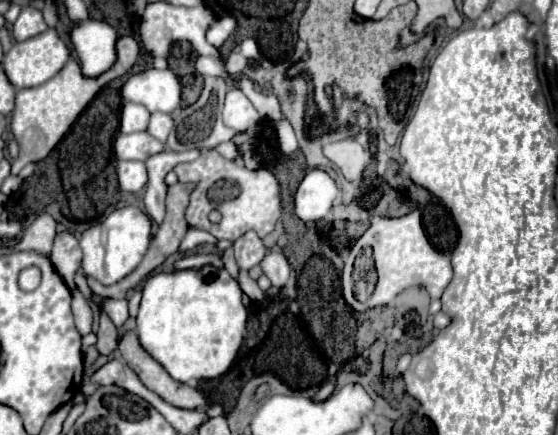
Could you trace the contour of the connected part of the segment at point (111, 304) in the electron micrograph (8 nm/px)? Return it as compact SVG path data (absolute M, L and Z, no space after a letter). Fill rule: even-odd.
M91 294L91 300L97 302L97 308L101 312L105 312L115 326L123 326L125 320L129 318L127 314L127 300L115 300L115 298L109 298L105 302L101 302L101 296L99 294Z

